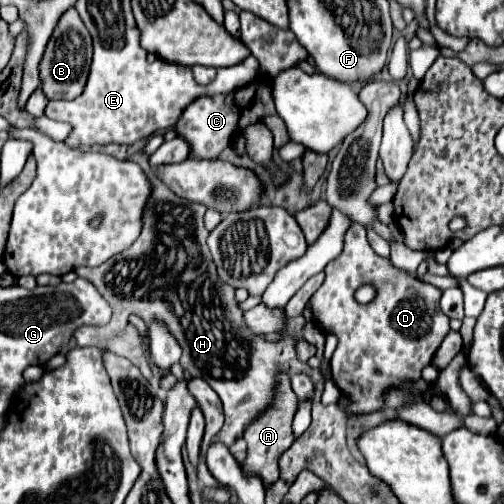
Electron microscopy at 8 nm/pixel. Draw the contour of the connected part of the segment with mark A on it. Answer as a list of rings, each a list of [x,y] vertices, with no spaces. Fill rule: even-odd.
[[[278,372],[276,374],[276,388],[274,388],[274,392],[276,394],[274,394],[272,402],[266,406],[266,410],[260,416],[256,416],[244,428],[244,440],[248,444],[248,456],[246,456],[246,462],[244,462],[244,470],[250,472],[250,474],[262,476],[264,484],[274,484],[280,478],[278,469],[279,458],[294,441],[294,436],[290,432],[290,424],[292,424],[294,408],[296,408],[298,400],[294,400],[294,392],[290,388],[290,376],[286,372]]]

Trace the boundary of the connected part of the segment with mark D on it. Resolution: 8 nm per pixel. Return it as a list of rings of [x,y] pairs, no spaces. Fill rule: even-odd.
[[[354,224],[354,228],[350,228],[350,232],[346,232],[346,244],[344,244],[342,254],[340,254],[338,258],[334,258],[334,260],[324,268],[324,272],[326,272],[326,280],[324,280],[324,284],[318,288],[318,292],[312,296],[310,302],[312,302],[312,310],[314,310],[314,320],[320,324],[320,328],[326,330],[326,332],[334,332],[334,334],[338,336],[338,340],[340,340],[336,352],[334,352],[334,356],[332,356],[332,360],[330,360],[330,370],[332,370],[332,380],[334,380],[334,384],[338,386],[340,394],[346,396],[346,400],[348,400],[348,404],[342,406],[342,410],[348,412],[348,414],[354,414],[354,416],[378,412],[378,410],[384,408],[384,396],[386,396],[392,388],[398,388],[402,382],[416,382],[416,380],[420,378],[422,368],[428,366],[428,364],[432,362],[434,352],[438,350],[438,346],[442,344],[442,340],[446,338],[446,334],[450,332],[448,318],[444,316],[444,312],[440,312],[440,304],[438,304],[438,302],[440,302],[440,296],[442,296],[442,290],[438,290],[438,288],[432,286],[432,284],[424,284],[424,282],[416,280],[416,278],[414,278],[410,272],[406,272],[406,270],[394,268],[394,266],[390,264],[388,258],[380,258],[380,256],[370,248],[370,244],[368,244],[368,240],[366,240],[366,228],[364,228],[362,224]],[[364,284],[376,286],[376,290],[378,290],[378,296],[376,296],[374,302],[370,302],[370,304],[358,304],[358,302],[352,298],[352,294],[354,294],[360,286],[364,286]]]

